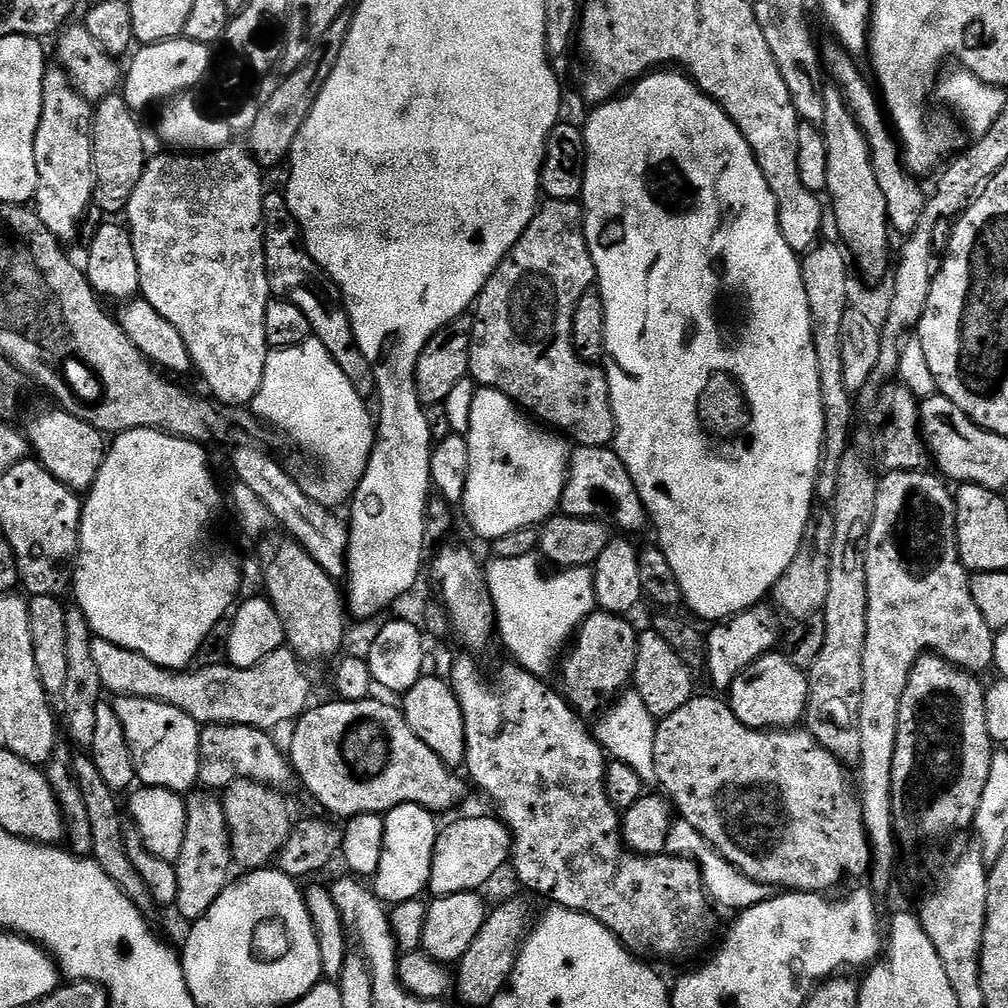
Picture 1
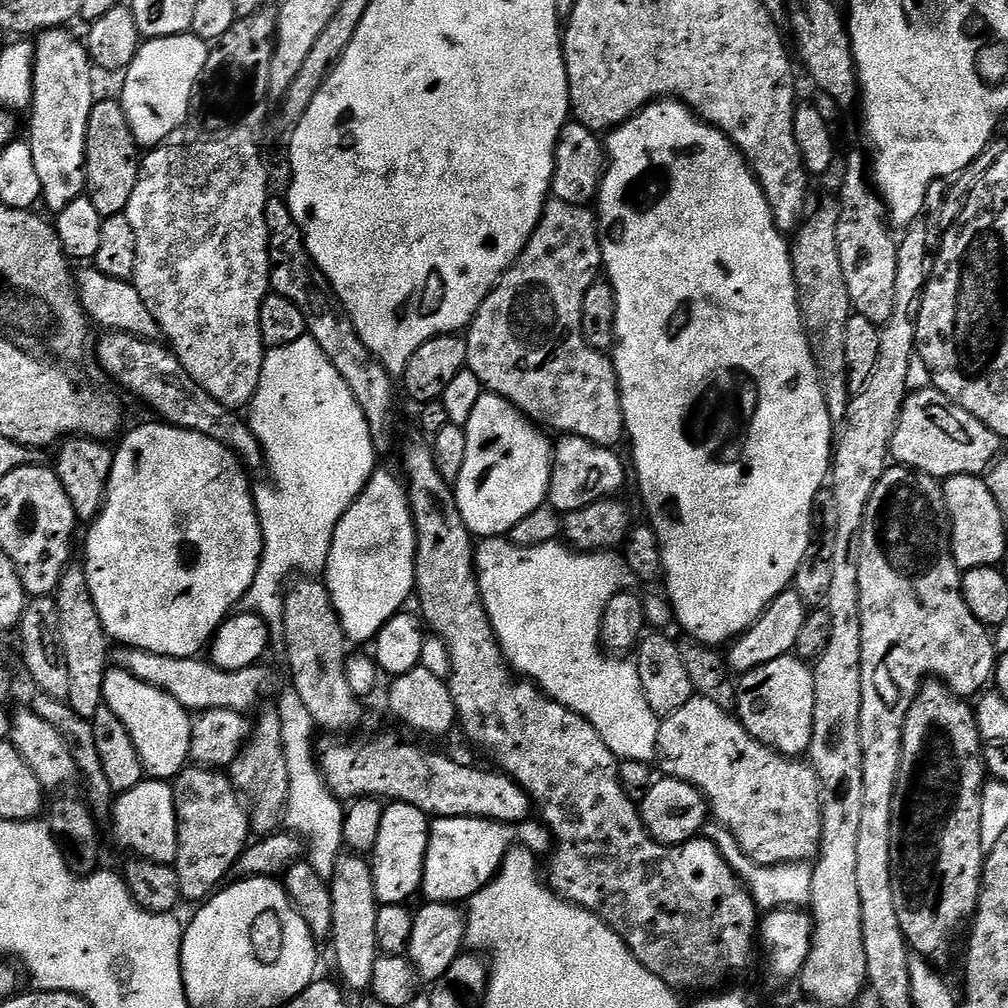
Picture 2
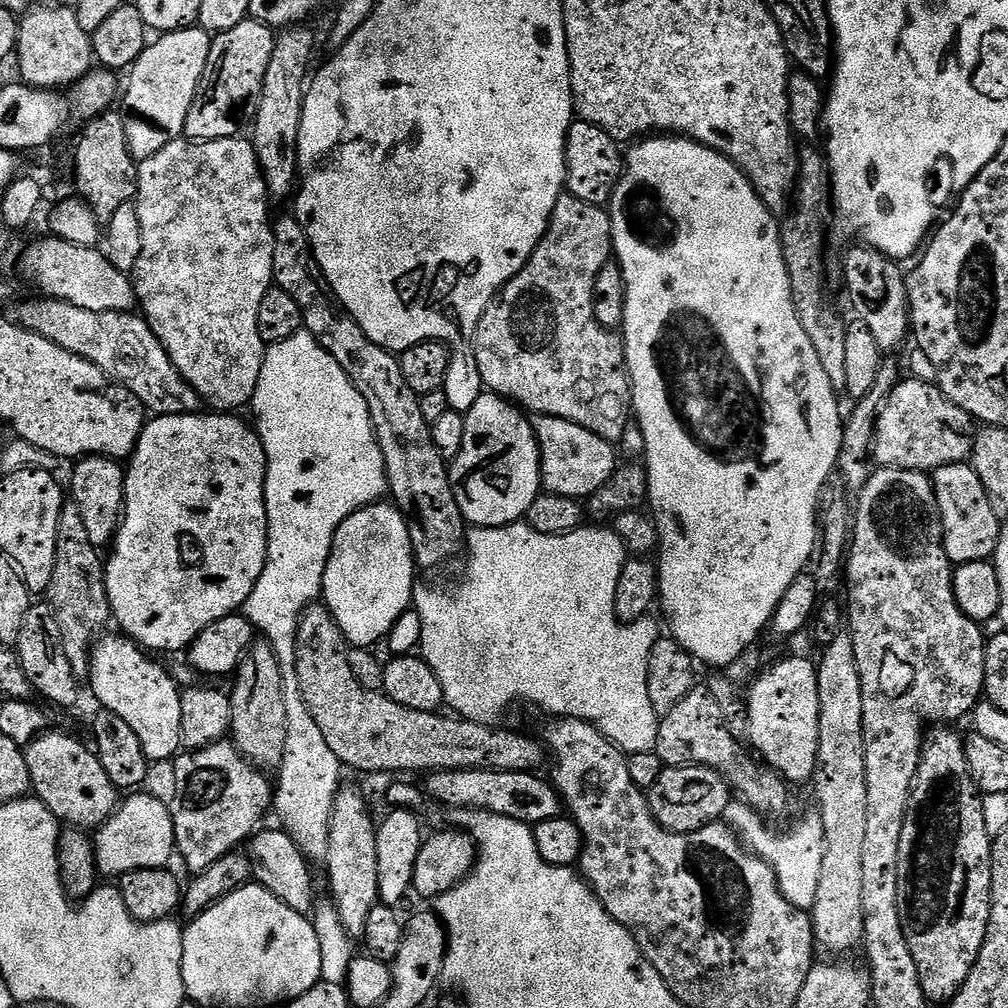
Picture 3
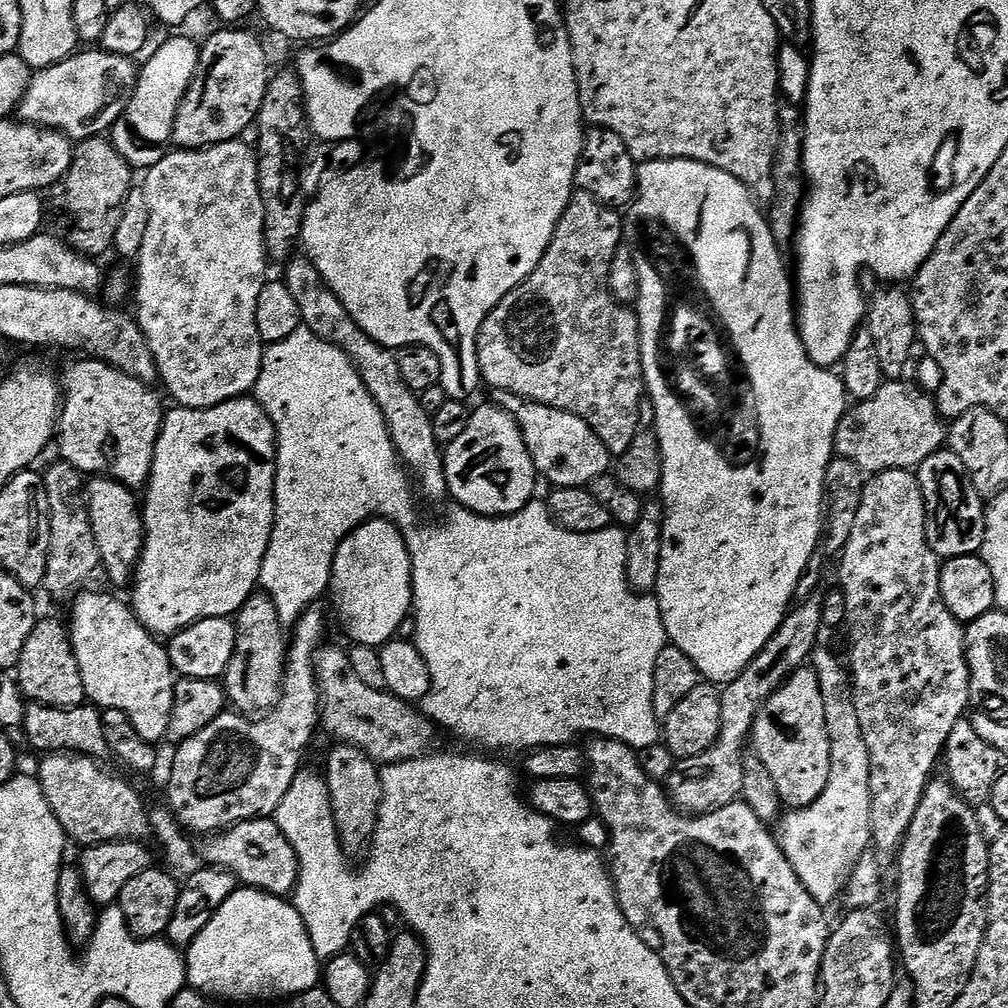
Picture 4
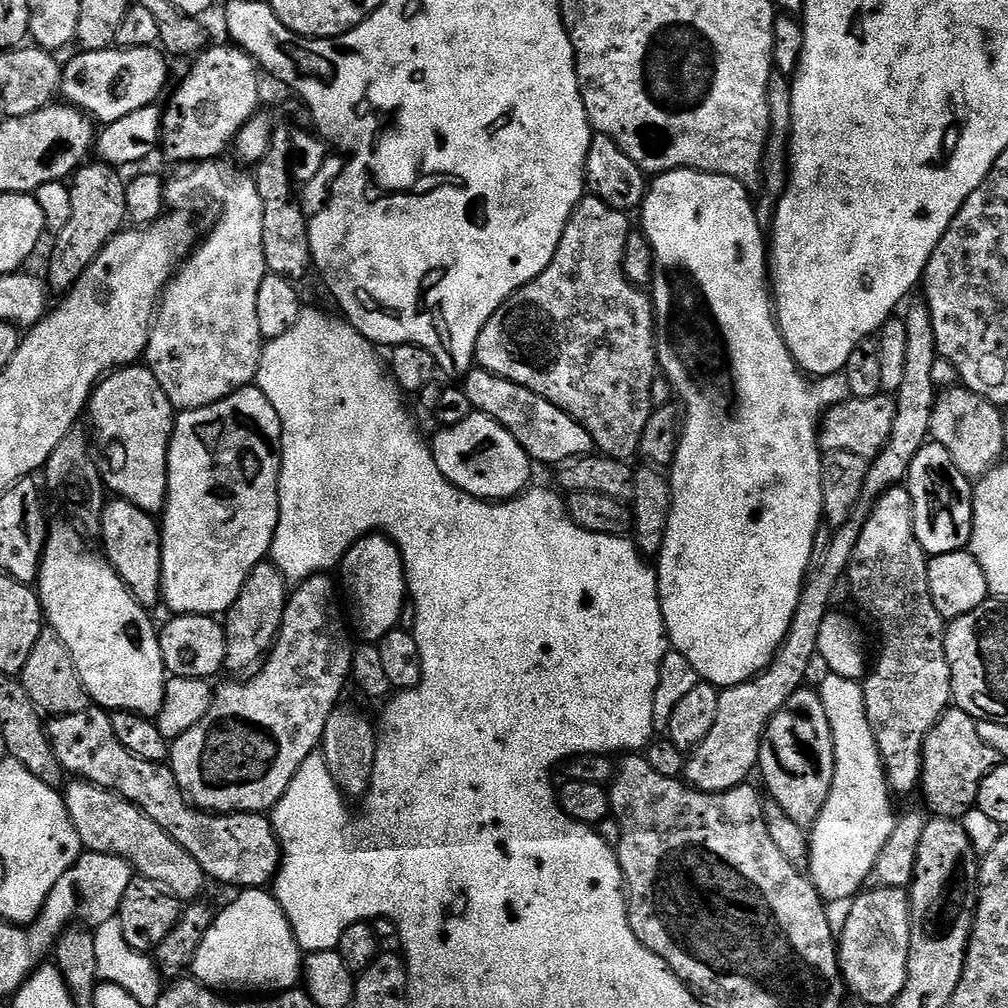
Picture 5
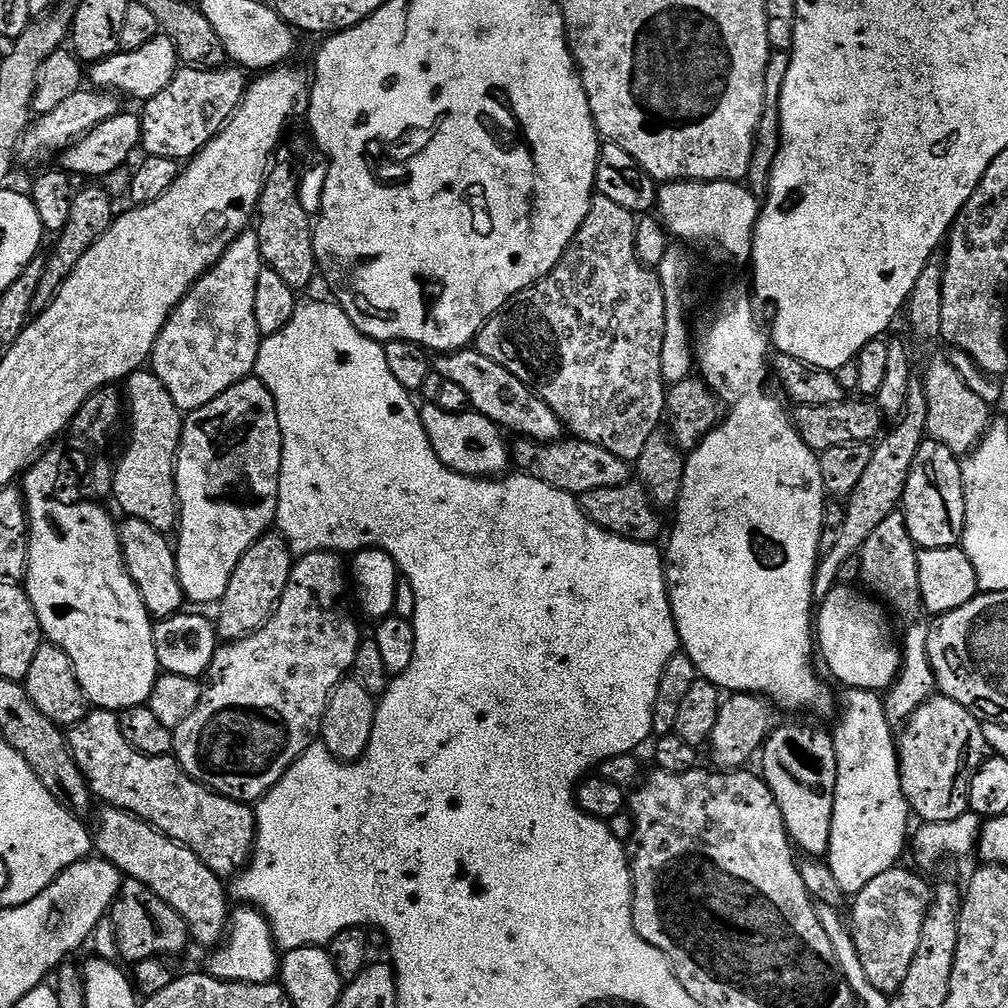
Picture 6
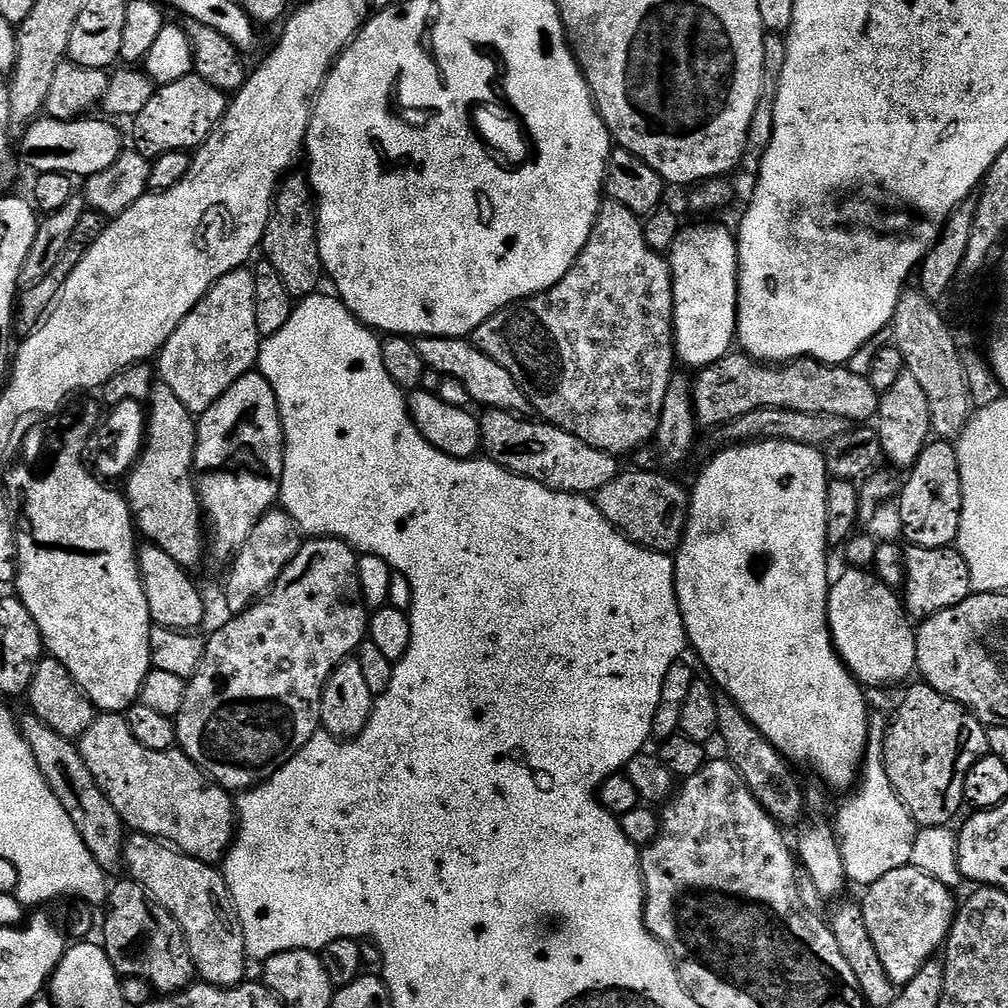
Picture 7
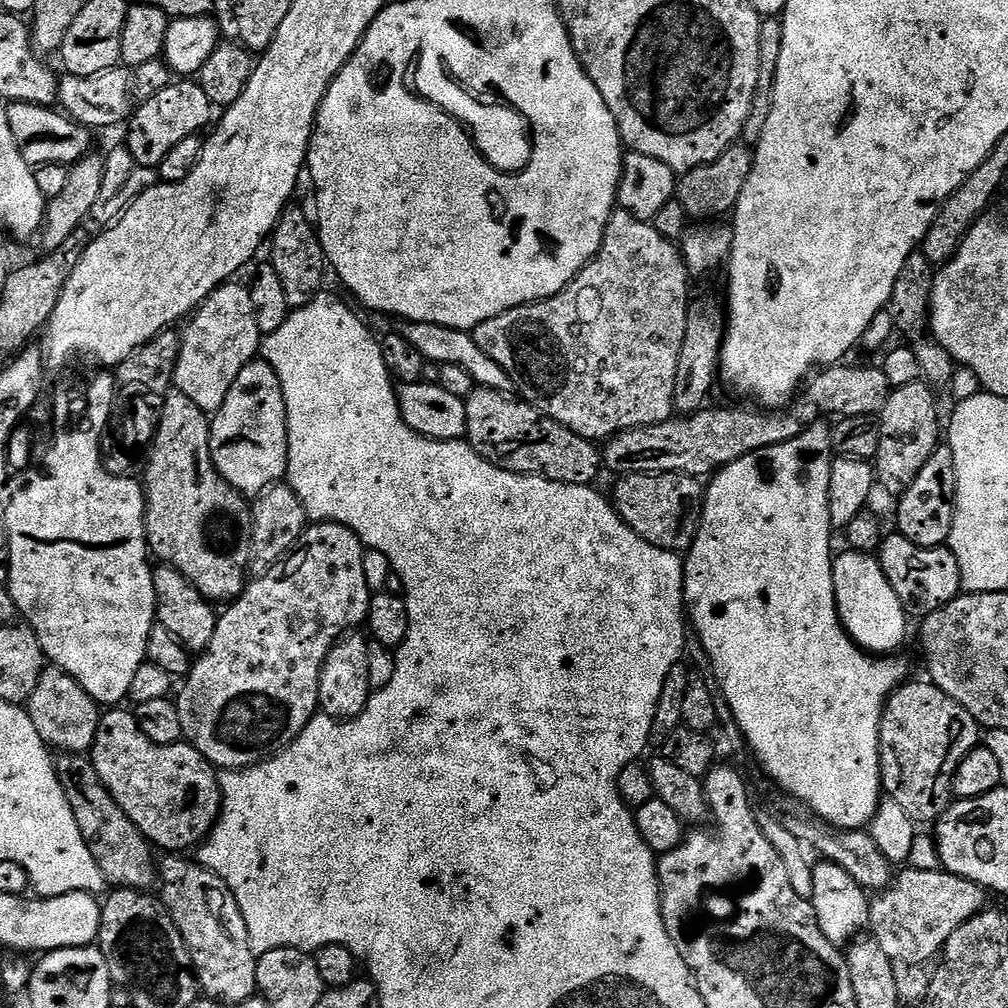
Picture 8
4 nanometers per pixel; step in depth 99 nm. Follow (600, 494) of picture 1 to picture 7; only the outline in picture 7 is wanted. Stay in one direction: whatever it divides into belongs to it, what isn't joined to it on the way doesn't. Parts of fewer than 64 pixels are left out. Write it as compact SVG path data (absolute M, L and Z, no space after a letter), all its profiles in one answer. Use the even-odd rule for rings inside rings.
M426 336L417 339L416 345L418 346L418 354L422 354L422 362L425 368L433 368L444 377L449 376L458 382L462 382L462 386L466 386L466 391L470 394L473 405L481 404L481 409L484 410L497 408L503 412L515 412L517 414L524 414L529 411L528 396L520 388L520 383L512 377L510 370L506 370L506 366L498 366L498 362L494 362L494 358L490 358L482 350L478 350L471 339L455 336Z

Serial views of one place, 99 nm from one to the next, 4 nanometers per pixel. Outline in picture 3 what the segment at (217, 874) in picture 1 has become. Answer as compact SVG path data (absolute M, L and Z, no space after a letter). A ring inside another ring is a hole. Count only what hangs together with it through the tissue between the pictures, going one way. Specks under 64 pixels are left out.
M231 742L211 744L200 748L197 752L185 751L174 760L176 769L172 772L172 821L178 856L184 859L184 864L192 874L206 871L224 855L235 853L245 842L256 835L264 815L269 814L273 807L273 781L267 780L263 771L253 768L249 760L238 751Z

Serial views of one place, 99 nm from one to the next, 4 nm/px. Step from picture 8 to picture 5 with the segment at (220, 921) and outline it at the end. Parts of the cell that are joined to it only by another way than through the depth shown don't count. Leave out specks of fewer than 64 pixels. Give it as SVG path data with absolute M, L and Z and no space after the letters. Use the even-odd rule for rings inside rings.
M79 778L73 779L71 783L62 792L64 805L70 814L70 822L74 822L74 830L78 830L81 845L87 851L121 856L139 875L158 882L161 888L170 890L181 902L195 901L201 895L199 892L206 885L202 866L198 866L196 859L182 850L182 846L178 846L178 842L174 842L174 838L170 838L170 834L166 834L162 826L154 822L154 818L142 814L138 806L117 792Z

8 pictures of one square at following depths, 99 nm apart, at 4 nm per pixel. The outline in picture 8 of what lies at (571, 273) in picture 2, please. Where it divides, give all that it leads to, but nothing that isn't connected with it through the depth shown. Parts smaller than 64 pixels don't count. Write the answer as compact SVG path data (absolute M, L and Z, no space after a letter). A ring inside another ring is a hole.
M617 210L612 213L606 226L606 234L602 238L602 246L593 260L569 282L568 287L545 300L536 300L532 304L523 304L517 308L506 310L474 329L478 346L506 370L512 379L515 391L529 404L535 406L541 416L549 416L562 426L574 430L582 438L593 442L604 442L631 428L645 428L661 424L674 416L674 374L678 374L678 354L682 354L682 342L686 338L686 318L688 317L688 280L690 273L684 264L683 254L673 241L667 240L652 223L634 218L629 212Z

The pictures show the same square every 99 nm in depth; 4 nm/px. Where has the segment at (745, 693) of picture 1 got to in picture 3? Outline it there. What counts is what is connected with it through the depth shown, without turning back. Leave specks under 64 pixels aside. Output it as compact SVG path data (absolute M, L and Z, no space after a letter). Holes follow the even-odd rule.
M792 656L772 664L746 692L749 710L750 744L760 751L759 759L771 771L783 776L789 785L813 779L818 762L820 699L817 665L804 656Z

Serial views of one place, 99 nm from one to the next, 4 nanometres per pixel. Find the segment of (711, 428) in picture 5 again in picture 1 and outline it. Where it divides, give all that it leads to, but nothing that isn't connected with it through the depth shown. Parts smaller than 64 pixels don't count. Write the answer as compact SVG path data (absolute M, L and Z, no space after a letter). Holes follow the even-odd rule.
M657 70L647 76L637 80L631 85L630 91L619 102L609 102L591 109L588 120L592 124L600 124L596 136L600 140L585 139L584 153L588 155L586 162L586 174L584 175L584 195L582 197L582 207L584 209L584 233L586 242L590 246L590 254L594 258L596 267L596 278L598 281L598 291L602 302L606 306L606 356L612 365L607 365L608 385L610 386L610 398L612 399L612 409L616 419L616 438L614 450L622 458L626 470L636 487L636 493L640 496L640 501L644 504L644 511L648 513L651 527L656 527L655 543L666 554L666 562L670 562L670 570L674 570L674 578L678 578L678 586L684 595L683 603L688 604L688 608L696 616L701 616L707 622L723 622L729 616L736 616L739 612L744 612L747 608L754 607L761 603L764 596L773 591L776 583L786 574L786 566L794 562L794 554L798 554L802 534L806 530L806 522L810 518L814 507L814 493L816 491L816 476L820 472L820 462L824 450L824 407L822 406L822 394L820 393L820 383L818 382L818 354L814 354L814 338L812 337L812 319L810 318L810 306L806 302L806 286L802 286L802 263L801 257L790 246L786 246L786 238L782 238L782 230L778 226L778 210L776 209L776 199L738 126L729 123L728 141L724 148L728 151L728 156L676 156L683 148L692 148L699 142L700 128L709 128L708 140L716 144L720 140L720 120L725 119L725 114L718 105L700 87L692 81L692 77L680 70Z

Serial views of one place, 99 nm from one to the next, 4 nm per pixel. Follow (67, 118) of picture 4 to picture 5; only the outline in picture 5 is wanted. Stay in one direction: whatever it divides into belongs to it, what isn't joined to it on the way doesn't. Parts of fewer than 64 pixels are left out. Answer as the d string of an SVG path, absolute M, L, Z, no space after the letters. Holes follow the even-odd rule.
M159 47L154 48L103 48L97 52L77 51L77 56L69 64L63 65L60 74L59 95L74 108L79 108L87 116L91 116L97 125L105 126L127 115L133 114L143 107L157 103L164 87L168 84L169 57Z

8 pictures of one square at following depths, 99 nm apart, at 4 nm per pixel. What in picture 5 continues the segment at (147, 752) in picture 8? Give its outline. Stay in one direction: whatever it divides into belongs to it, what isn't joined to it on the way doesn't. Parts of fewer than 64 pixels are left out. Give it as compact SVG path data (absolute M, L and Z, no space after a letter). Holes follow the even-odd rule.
M89 706L86 710L78 710L78 714L66 714L65 716L53 716L47 721L48 741L58 758L58 762L64 767L69 777L88 780L91 784L97 784L111 792L117 792L122 798L126 798L142 814L154 818L158 826L182 850L186 850L202 866L205 877L209 881L217 880L220 884L229 884L235 890L247 890L250 888L264 888L271 885L276 878L276 872L280 869L280 843L276 841L276 831L272 829L271 819L267 815L258 812L206 812L191 803L184 791L178 786L171 767L167 763L155 764L146 762L134 754L130 754L118 742L118 734L114 734L112 717L105 709L99 706Z

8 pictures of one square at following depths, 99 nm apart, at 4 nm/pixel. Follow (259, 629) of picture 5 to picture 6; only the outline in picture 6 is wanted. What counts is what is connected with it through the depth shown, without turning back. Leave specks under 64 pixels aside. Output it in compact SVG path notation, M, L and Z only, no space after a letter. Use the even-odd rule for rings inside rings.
M266 534L242 554L242 562L230 574L230 586L218 605L220 617L215 617L216 634L221 641L241 640L254 634L276 613L286 582L290 582L294 553L279 534Z

